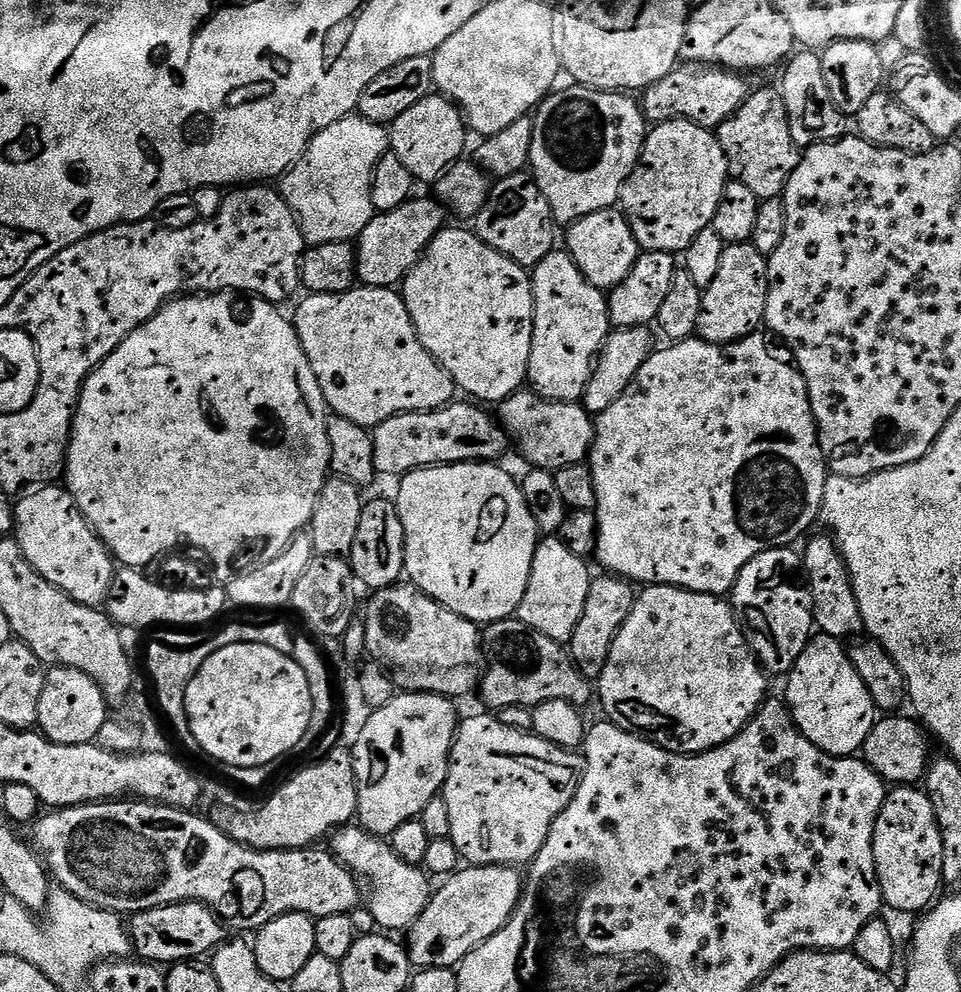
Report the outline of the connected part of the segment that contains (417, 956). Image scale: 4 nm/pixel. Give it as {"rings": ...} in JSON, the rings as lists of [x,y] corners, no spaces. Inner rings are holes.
{"rings":[[[502,864],[464,866],[433,891],[426,910],[407,929],[406,947],[413,969],[455,969],[472,951],[485,944],[516,911],[522,895],[522,876],[515,867]]]}

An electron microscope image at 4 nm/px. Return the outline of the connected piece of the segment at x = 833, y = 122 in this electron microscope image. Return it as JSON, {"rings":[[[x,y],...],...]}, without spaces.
{"rings":[[[816,50],[797,51],[788,57],[782,71],[784,73],[780,76],[778,90],[786,106],[786,118],[790,118],[790,134],[796,145],[801,149],[806,149],[811,144],[825,144],[831,140],[839,140],[845,135],[846,117],[838,110],[838,106],[834,106],[834,98],[830,98],[826,77],[822,74],[820,52]]]}

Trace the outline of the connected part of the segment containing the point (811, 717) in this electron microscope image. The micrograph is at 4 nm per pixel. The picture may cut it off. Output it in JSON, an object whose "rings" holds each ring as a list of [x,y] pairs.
{"rings":[[[813,635],[786,680],[786,703],[802,735],[826,754],[855,757],[876,725],[878,709],[866,682],[854,670],[845,645],[834,636]]]}

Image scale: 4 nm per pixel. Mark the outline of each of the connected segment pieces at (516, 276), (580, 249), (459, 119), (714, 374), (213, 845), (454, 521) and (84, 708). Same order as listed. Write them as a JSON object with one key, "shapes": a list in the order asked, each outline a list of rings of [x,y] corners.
{"shapes":[[[[445,226],[404,277],[402,295],[422,346],[448,371],[461,393],[469,392],[473,401],[496,406],[525,387],[534,330],[534,298],[532,277],[523,266],[494,250],[475,231]]],[[[616,208],[598,210],[594,214],[586,214],[586,218],[576,220],[567,229],[568,245],[566,251],[572,261],[582,270],[582,274],[595,288],[611,290],[630,274],[634,262],[641,254],[641,246],[634,238],[634,230],[628,224],[623,211]]],[[[430,94],[422,102],[410,106],[406,114],[391,124],[390,151],[402,158],[402,166],[410,170],[413,181],[434,182],[441,172],[451,168],[465,155],[464,132],[466,133],[464,113],[448,97]]],[[[760,334],[736,340],[733,344],[711,344],[693,338],[677,340],[664,347],[668,348],[657,347],[652,356],[646,358],[646,362],[642,362],[642,370],[634,374],[622,398],[618,398],[614,406],[595,417],[596,436],[592,440],[592,451],[589,452],[586,461],[588,469],[592,471],[596,495],[594,556],[595,559],[600,559],[600,564],[604,567],[601,569],[623,576],[625,580],[640,586],[669,584],[671,588],[685,588],[691,592],[723,597],[731,593],[738,574],[755,556],[762,554],[767,548],[795,545],[795,540],[812,523],[817,523],[830,473],[820,449],[820,434],[816,430],[816,419],[812,413],[812,403],[804,376],[800,369],[787,359],[779,360],[774,353],[768,352],[768,344]]],[[[120,798],[115,802],[57,808],[47,814],[41,815],[31,825],[30,840],[42,857],[51,879],[82,902],[95,908],[105,908],[107,912],[145,912],[187,900],[217,906],[236,888],[240,895],[240,908],[244,911],[240,916],[241,926],[259,930],[266,923],[266,917],[301,912],[313,918],[326,918],[326,914],[351,913],[352,907],[360,900],[361,885],[357,877],[331,851],[324,849],[323,852],[320,846],[287,850],[249,848],[229,838],[227,832],[223,832],[213,821],[211,824],[195,816],[197,813],[192,810],[170,808],[159,802],[133,802]]],[[[473,462],[419,468],[399,481],[400,489],[394,495],[398,518],[402,518],[404,527],[407,579],[432,600],[477,626],[497,624],[499,620],[515,617],[530,582],[536,546],[542,539],[517,477],[496,467],[500,466],[492,462]]],[[[56,666],[44,677],[42,702],[38,702],[38,728],[47,740],[66,746],[93,743],[99,737],[102,726],[110,718],[110,705],[104,699],[104,692],[86,674],[73,668]]]]}

